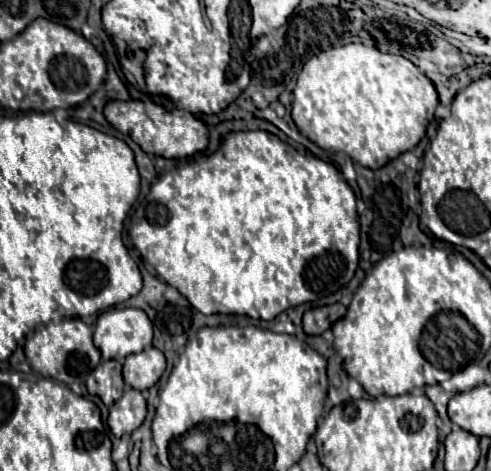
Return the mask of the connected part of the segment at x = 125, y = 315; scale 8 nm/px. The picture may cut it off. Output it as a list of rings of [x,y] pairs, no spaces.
[[[113,308],[99,314],[93,334],[95,346],[104,360],[123,362],[153,340],[153,324],[139,308]]]

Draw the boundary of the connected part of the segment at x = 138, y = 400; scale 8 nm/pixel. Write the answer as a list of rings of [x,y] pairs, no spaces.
[[[127,388],[125,394],[111,406],[107,424],[111,432],[121,438],[123,434],[133,434],[147,416],[147,402],[139,390]]]

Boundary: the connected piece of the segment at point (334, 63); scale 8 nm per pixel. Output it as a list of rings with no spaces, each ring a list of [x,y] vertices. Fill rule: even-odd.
[[[345,44],[305,62],[293,90],[291,116],[299,132],[319,148],[343,152],[377,170],[419,144],[437,104],[433,82],[413,62],[383,54],[375,46]]]

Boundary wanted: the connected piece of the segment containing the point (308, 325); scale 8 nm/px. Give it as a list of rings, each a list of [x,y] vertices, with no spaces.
[[[331,304],[331,306],[321,306],[321,308],[311,308],[303,316],[303,330],[305,334],[323,334],[329,330],[337,320],[345,316],[347,308],[343,304]]]

